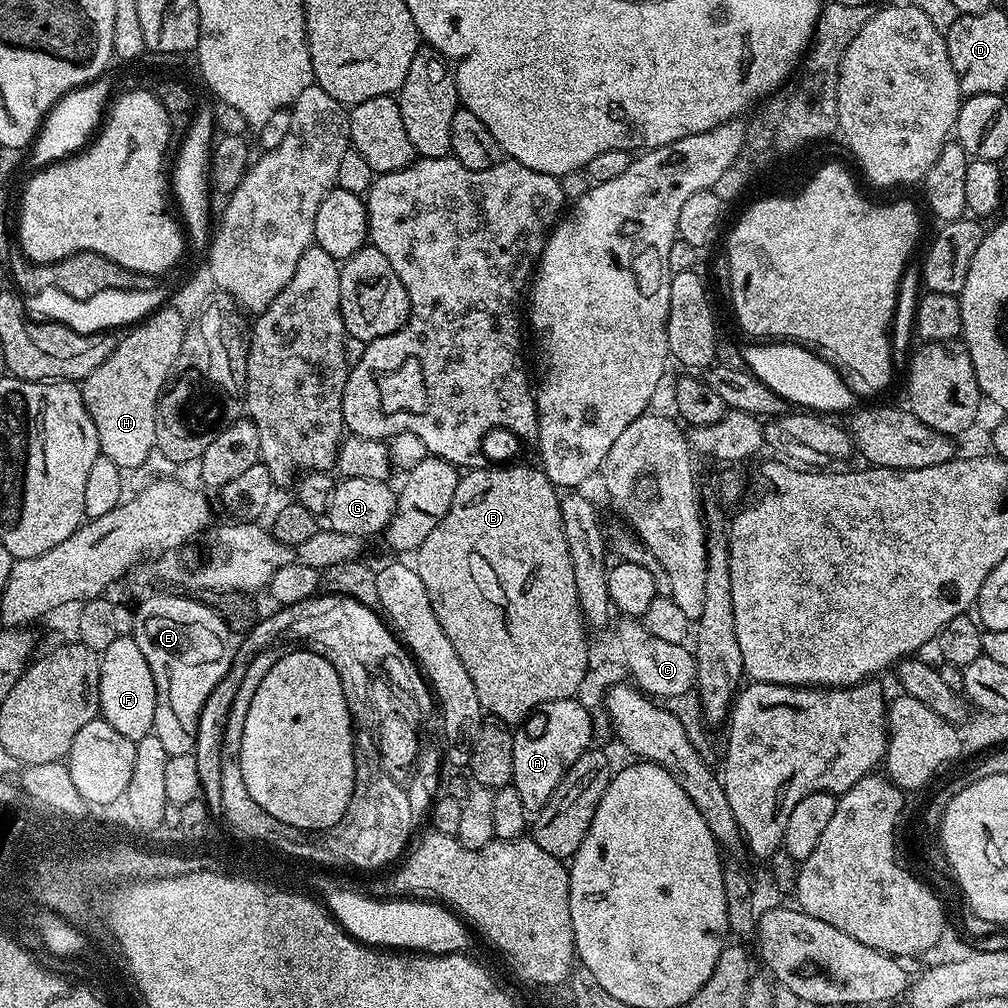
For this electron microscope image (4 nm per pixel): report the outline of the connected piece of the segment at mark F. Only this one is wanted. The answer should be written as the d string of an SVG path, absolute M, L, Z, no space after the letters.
M122 634L106 646L100 658L100 716L118 734L125 738L140 740L149 735L154 726L154 710L156 709L156 687L154 674L146 662L142 650L138 650L138 642L134 642L131 635Z

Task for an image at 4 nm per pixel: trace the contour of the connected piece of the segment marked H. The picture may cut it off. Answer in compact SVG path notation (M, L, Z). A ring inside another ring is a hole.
M175 307L159 308L147 320L129 327L117 339L114 354L79 385L98 434L100 455L110 458L121 470L146 463L156 448L156 406L172 374L178 350L182 350L185 331L186 320Z

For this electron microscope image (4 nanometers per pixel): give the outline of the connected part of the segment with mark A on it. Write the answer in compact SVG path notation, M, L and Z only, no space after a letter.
M576 698L546 702L541 704L535 715L531 717L530 725L532 724L533 732L519 733L517 731L513 735L514 774L512 775L511 787L518 790L518 795L522 797L522 806L526 806L529 814L535 814L544 807L544 803L554 794L558 782L562 782L566 770L570 766L574 766L574 762L578 762L578 758L583 752L589 751L593 747L592 716L593 713Z

